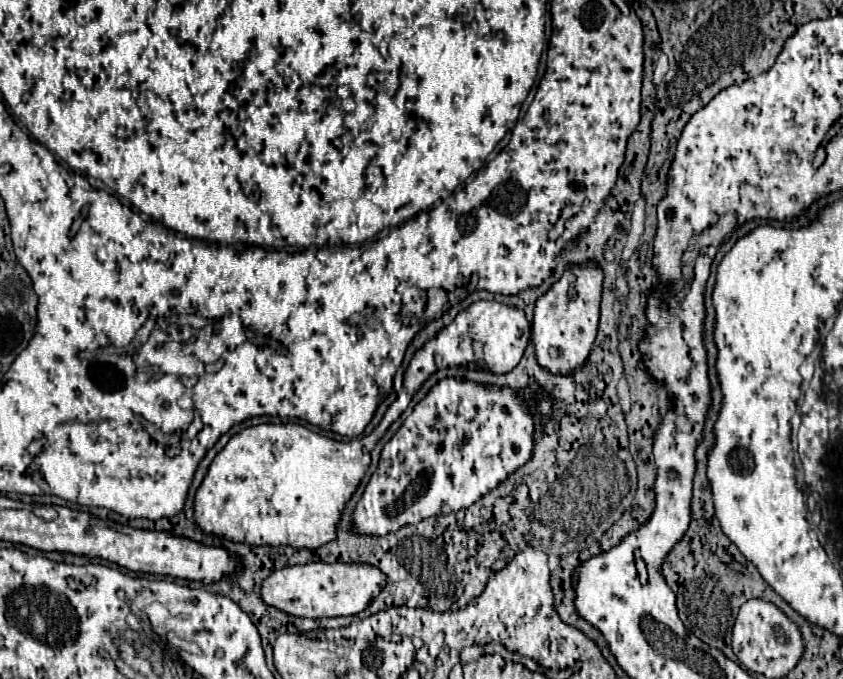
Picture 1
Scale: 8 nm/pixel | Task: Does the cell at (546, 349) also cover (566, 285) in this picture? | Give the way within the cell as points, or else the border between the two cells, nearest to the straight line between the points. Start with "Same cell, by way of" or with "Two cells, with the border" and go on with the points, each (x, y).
Same cell, by way of (546, 346)

